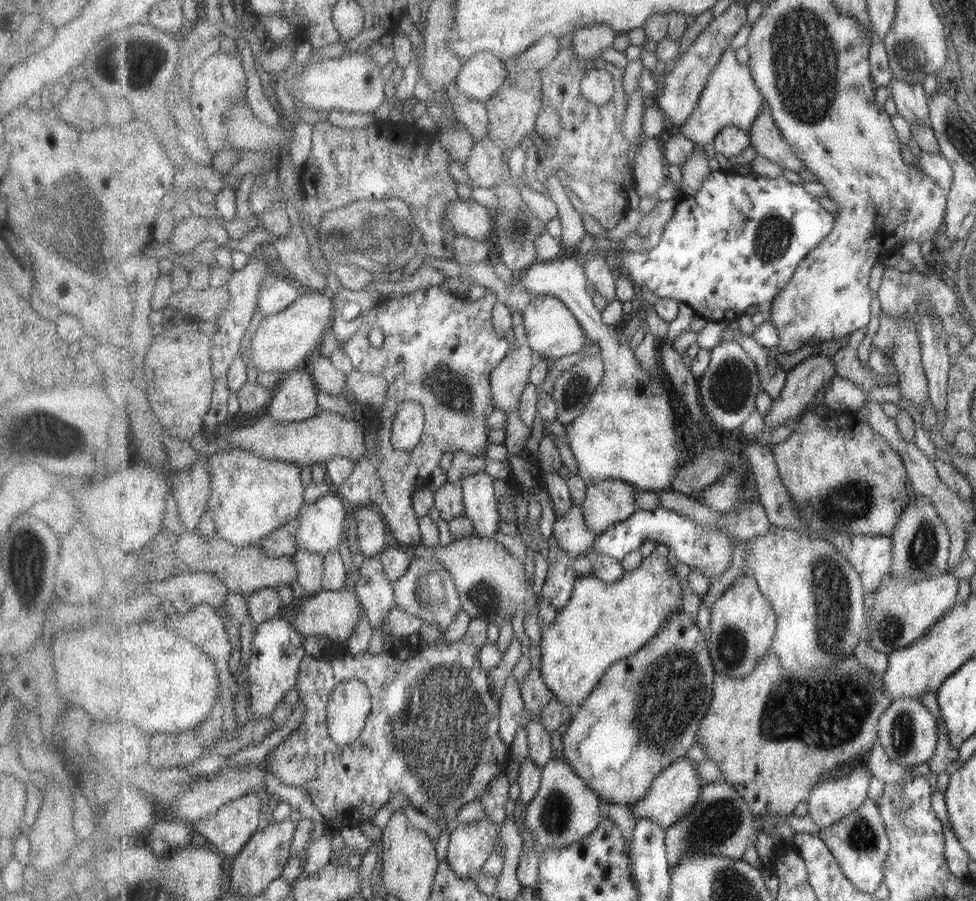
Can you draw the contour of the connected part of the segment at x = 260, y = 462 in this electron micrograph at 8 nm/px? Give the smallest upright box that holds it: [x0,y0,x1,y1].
[207,450,305,548]

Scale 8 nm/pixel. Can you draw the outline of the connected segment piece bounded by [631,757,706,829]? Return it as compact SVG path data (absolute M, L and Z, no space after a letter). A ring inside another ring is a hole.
M685 757L666 768L653 782L647 797L641 802L631 805L637 821L649 819L667 829L669 826L674 826L675 822L679 822L679 818L683 818L687 812L690 813L695 808L695 804L699 802L701 790L706 785L699 777L699 769L697 769L699 764L699 761Z

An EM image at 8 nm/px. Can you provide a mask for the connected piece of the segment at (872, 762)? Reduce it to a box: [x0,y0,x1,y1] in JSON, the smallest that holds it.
[864,740,915,784]

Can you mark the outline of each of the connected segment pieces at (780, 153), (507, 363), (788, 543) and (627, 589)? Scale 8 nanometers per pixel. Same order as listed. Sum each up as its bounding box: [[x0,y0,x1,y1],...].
[[751,104,805,173],[490,307,537,413],[740,525,868,674],[539,543,683,707]]

